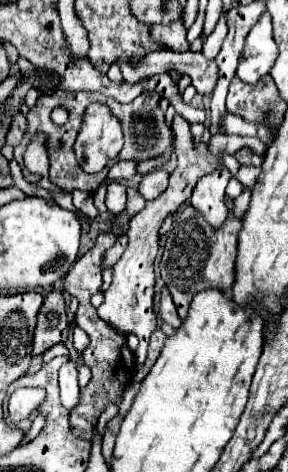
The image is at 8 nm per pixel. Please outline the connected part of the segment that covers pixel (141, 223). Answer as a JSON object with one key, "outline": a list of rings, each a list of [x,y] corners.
{"outline":[[[181,115],[173,117],[173,133],[175,133],[175,155],[177,155],[177,167],[171,173],[169,187],[165,193],[161,193],[157,199],[147,201],[145,209],[139,211],[131,223],[129,223],[129,245],[123,253],[123,257],[117,261],[113,269],[113,281],[111,287],[105,291],[105,301],[97,309],[99,317],[107,321],[115,331],[123,335],[137,335],[139,345],[135,352],[137,365],[142,365],[147,358],[149,335],[157,329],[155,325],[155,313],[153,313],[153,285],[155,285],[155,273],[153,273],[153,261],[159,247],[159,227],[163,221],[173,215],[183,203],[189,201],[197,181],[205,177],[207,173],[213,173],[223,167],[223,161],[219,157],[197,157],[195,153],[195,139],[190,130],[190,123]]]}

